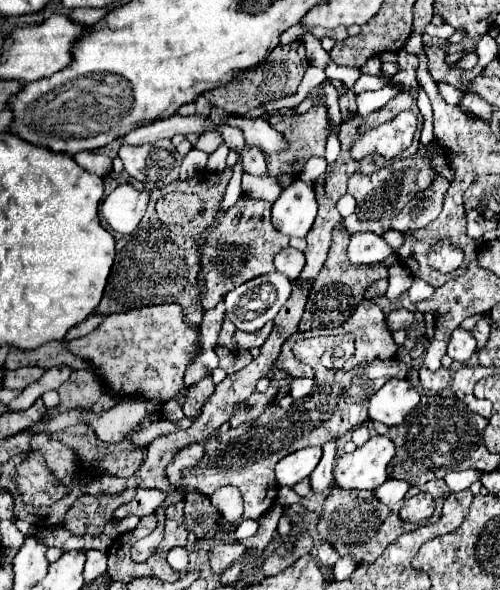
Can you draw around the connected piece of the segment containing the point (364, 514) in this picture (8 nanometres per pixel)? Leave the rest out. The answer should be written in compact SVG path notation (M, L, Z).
M332 486L326 496L324 512L318 522L318 532L324 540L332 542L332 546L338 550L340 556L354 556L358 564L362 562L374 562L388 544L396 540L396 536L408 532L412 524L402 522L399 512L403 500L394 506L384 506L378 500L374 500L370 490L340 490Z

